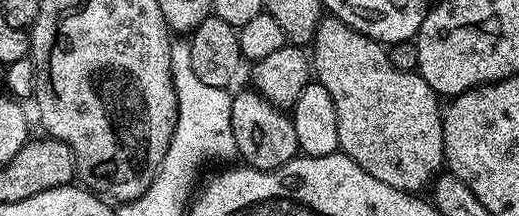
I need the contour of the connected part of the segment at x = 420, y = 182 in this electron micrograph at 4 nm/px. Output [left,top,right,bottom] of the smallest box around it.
[310,16,445,192]

